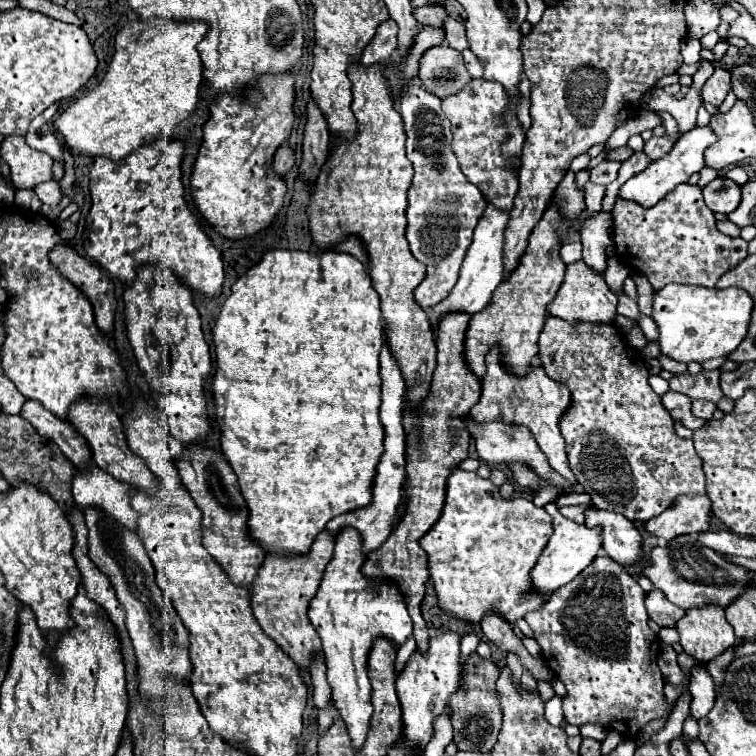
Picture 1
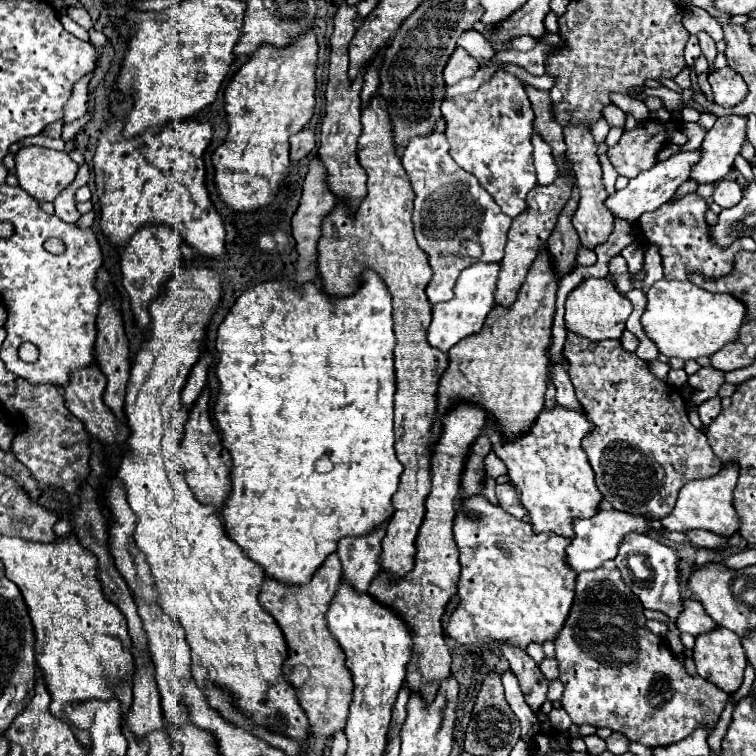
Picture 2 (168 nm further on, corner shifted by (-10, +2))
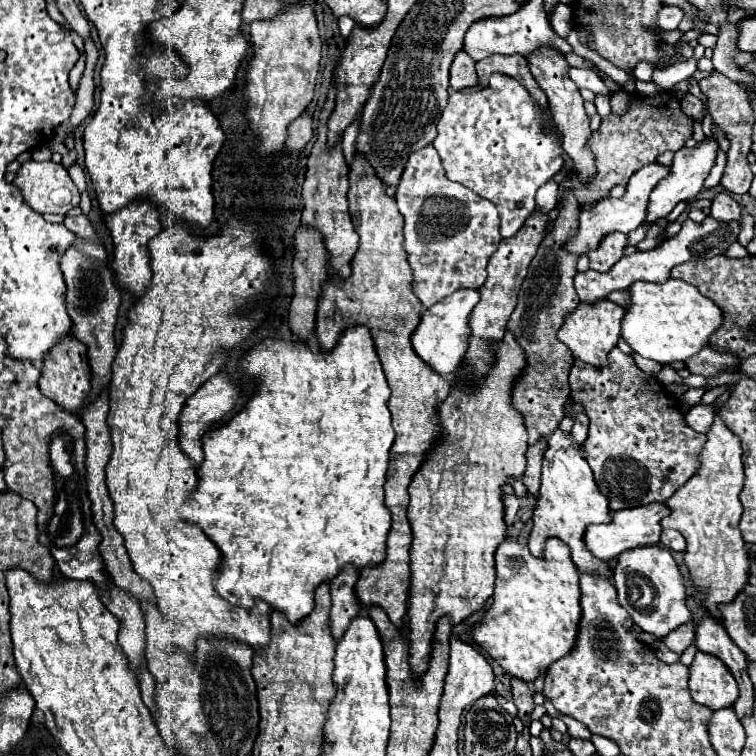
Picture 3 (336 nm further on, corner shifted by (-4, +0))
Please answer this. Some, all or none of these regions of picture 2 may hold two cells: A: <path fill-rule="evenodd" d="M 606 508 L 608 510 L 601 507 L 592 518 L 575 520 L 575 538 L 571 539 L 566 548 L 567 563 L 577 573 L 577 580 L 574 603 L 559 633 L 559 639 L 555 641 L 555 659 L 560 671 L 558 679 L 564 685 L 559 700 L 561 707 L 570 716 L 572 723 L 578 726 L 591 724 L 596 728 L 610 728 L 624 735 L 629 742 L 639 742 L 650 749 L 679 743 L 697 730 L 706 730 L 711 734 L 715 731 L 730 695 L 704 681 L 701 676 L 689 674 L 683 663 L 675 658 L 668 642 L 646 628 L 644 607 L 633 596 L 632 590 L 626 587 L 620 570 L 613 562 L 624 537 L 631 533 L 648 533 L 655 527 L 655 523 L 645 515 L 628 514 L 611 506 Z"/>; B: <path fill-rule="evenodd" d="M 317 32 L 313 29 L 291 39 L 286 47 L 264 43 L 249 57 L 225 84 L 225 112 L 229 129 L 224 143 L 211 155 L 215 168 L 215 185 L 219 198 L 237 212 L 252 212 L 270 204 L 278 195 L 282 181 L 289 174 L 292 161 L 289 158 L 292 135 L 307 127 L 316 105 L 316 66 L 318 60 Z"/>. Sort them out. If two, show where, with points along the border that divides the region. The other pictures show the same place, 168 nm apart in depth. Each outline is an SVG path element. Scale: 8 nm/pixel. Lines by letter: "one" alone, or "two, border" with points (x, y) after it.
A: two, border (612, 560), (606, 560), (594, 569), (577, 573)
B: one

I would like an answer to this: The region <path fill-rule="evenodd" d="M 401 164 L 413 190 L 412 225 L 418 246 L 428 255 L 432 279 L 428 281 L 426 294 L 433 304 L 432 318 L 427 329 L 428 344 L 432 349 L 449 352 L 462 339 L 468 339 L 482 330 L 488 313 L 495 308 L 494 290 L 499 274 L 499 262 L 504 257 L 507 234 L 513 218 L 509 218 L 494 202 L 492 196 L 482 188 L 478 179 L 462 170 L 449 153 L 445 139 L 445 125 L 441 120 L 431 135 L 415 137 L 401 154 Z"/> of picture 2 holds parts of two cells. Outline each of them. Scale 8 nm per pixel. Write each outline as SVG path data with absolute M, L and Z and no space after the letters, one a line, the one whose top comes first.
M443 120L431 135L411 140L400 157L413 190L413 232L433 271L426 294L428 301L436 305L453 297L456 280L465 268L502 260L513 218L502 212L475 176L454 162L445 139Z
M477 263L465 268L456 280L453 297L432 307L432 318L427 329L428 344L432 349L449 352L462 339L468 339L482 330L488 313L495 308L494 290L499 274L499 263Z

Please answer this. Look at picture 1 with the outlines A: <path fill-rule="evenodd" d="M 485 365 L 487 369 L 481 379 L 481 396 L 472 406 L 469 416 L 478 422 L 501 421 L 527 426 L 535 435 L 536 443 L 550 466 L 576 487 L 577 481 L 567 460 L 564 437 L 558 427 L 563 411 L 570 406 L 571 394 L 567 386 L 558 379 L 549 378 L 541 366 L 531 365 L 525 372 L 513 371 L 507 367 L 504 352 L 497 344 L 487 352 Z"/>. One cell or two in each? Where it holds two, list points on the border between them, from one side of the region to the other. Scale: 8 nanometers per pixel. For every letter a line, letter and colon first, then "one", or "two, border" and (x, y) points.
A: one

